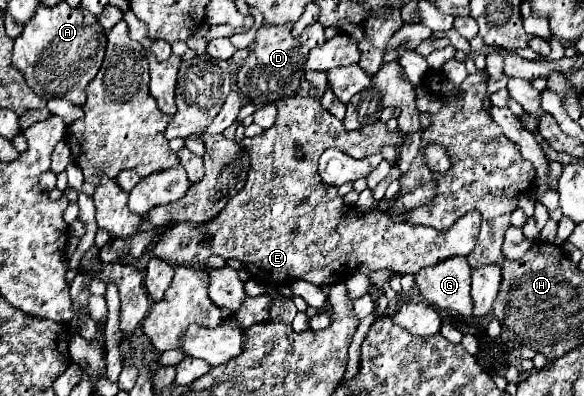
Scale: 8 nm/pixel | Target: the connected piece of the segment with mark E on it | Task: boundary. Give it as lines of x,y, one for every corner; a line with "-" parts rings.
310,95
288,97
284,101
278,101
276,108
276,123
270,129
266,129
260,137
244,139
244,149
252,157
244,189
230,197
226,207
212,221
206,221
204,225
176,223
168,231
164,231
152,249
154,257
160,257
174,267
206,263
208,257
220,255
224,259
240,261
254,281
260,281
266,287
284,287
296,279
306,279
314,285
332,285
348,279
360,263
366,263
372,271
388,267
390,271
400,275
416,275
422,267
436,265
448,257
470,255
480,231
480,213
476,211
460,217
460,221
456,221
450,229
436,231
432,227
396,223
386,213
360,213
350,205
346,207
342,197
336,193
336,187
328,187
320,181
316,161
328,147
336,147
354,159
362,159
380,153
388,145
400,147
404,143
404,135
400,135
398,131
388,131
384,121
376,121
372,125
364,125
362,129
346,133
344,123
330,115
320,105
320,101

